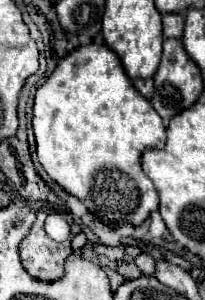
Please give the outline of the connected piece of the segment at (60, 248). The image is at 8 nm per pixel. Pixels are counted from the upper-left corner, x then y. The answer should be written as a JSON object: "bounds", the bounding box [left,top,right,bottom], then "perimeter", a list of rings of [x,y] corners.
{"bounds":[20,209,80,281],"perimeter":[[[40,209],[38,211],[38,219],[32,227],[32,233],[22,241],[20,245],[20,257],[22,257],[22,265],[24,269],[40,281],[56,281],[62,279],[64,275],[64,263],[66,259],[72,255],[72,247],[70,241],[76,233],[80,233],[80,225],[72,221],[72,217],[68,215],[68,223],[70,223],[70,237],[62,243],[52,241],[46,231],[44,231],[44,219],[48,213],[52,213],[54,209]]]}

